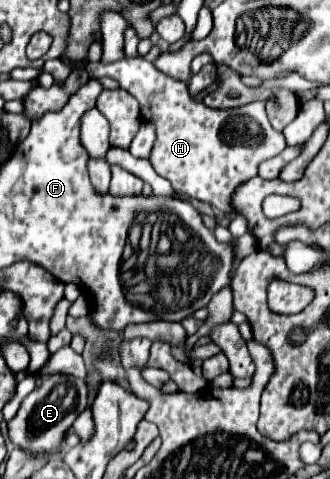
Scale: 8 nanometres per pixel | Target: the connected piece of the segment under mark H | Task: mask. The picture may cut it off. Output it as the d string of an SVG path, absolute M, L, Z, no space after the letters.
M136 56L112 64L88 62L88 74L94 78L110 76L120 82L120 88L130 92L140 102L142 120L156 124L156 142L150 154L154 170L172 182L178 194L212 204L222 212L232 212L230 196L234 188L256 176L258 166L278 156L286 148L282 132L274 130L266 116L266 102L250 102L230 110L214 110L204 102L192 100L188 84L166 78L152 62Z

